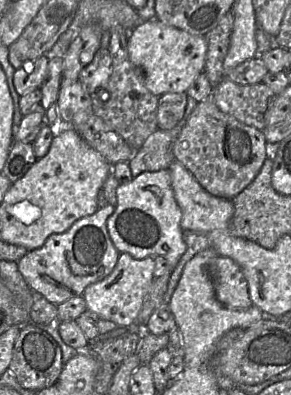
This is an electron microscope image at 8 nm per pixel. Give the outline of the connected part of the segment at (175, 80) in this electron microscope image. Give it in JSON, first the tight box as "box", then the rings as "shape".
{"box":[128,18,207,97],"shape":[[[157,18],[141,22],[128,39],[130,61],[142,71],[147,89],[158,97],[166,93],[186,93],[204,71],[207,50],[205,36],[165,25]]]}

